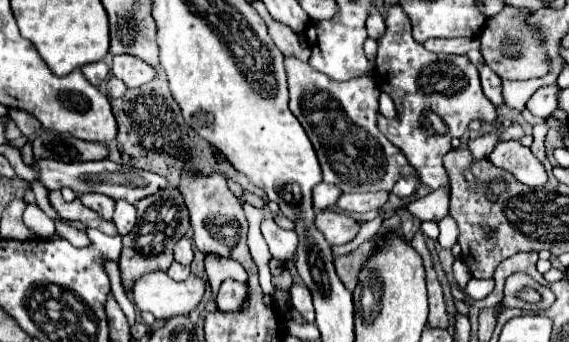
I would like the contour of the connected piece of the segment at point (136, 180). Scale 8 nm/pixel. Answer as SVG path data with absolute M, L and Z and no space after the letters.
M108 159L102 161L34 161L34 165L40 169L40 183L44 183L50 191L54 189L62 189L62 187L70 187L76 193L104 193L112 199L126 199L128 203L136 205L140 199L156 195L158 191L168 187L168 181L152 171L142 171L136 167L128 167L128 165L120 165L120 163L112 163Z

